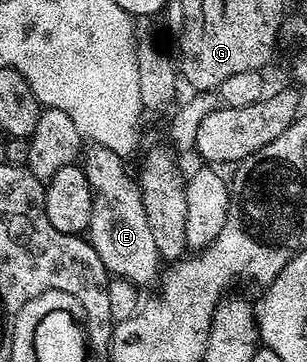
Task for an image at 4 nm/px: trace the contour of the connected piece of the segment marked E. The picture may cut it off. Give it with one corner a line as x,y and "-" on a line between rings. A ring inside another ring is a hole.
96,145
90,149
86,151
87,159
85,154
81,165
95,196
89,227
91,247
97,256
101,256
101,264
105,264
108,275
115,277
116,274
135,286
154,283
161,274
161,259
157,244
153,244
153,228
149,228
149,216
145,214
138,181
127,171
128,163
117,156
117,152

